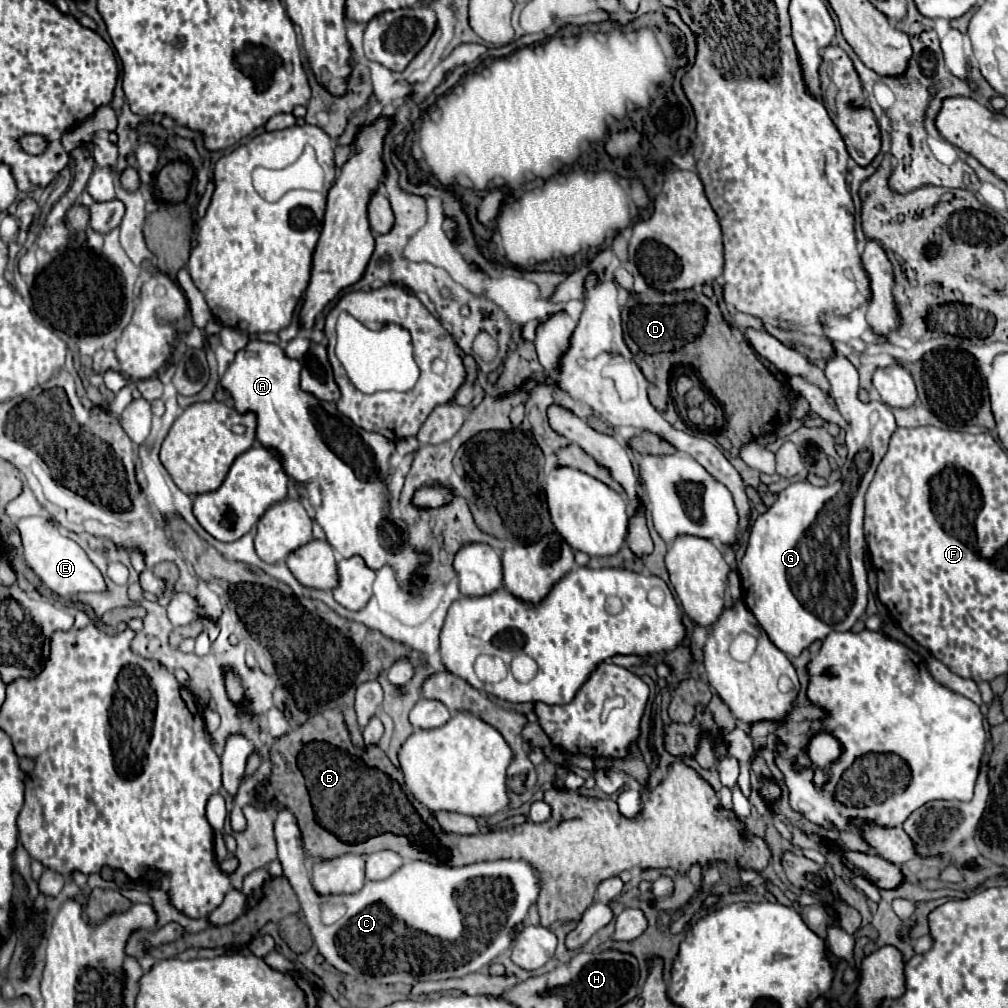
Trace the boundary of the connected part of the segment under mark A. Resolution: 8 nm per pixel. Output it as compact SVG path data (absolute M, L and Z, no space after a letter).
M252 340L236 354L220 384L230 392L236 410L256 414L256 438L264 448L276 450L290 478L302 482L330 546L342 558L362 556L374 572L390 566L402 590L420 592L424 580L420 578L420 584L414 580L428 566L428 554L408 546L408 526L390 516L390 498L382 482L388 478L388 460L396 446L382 434L358 428L332 402L322 402L304 392L300 388L300 368L300 362L286 358L278 344Z

